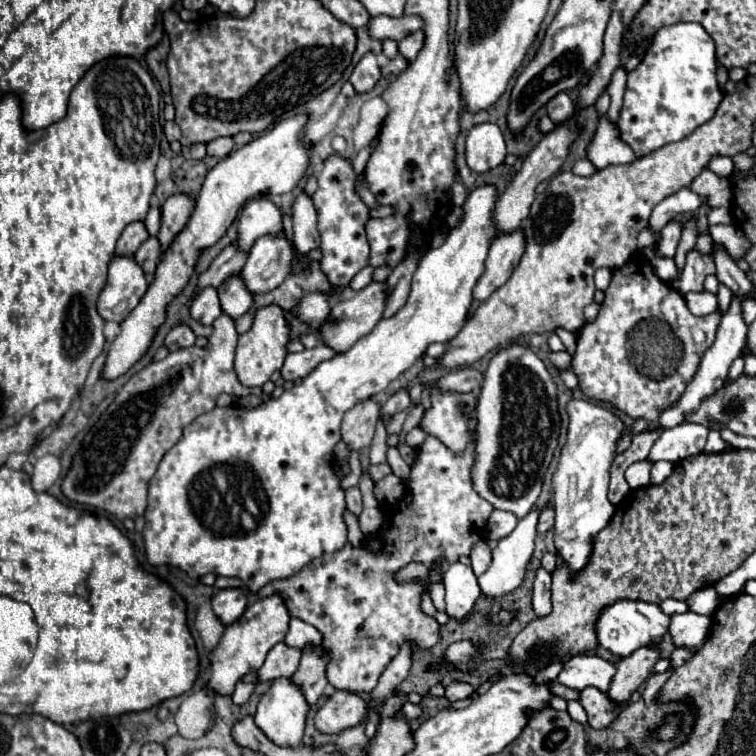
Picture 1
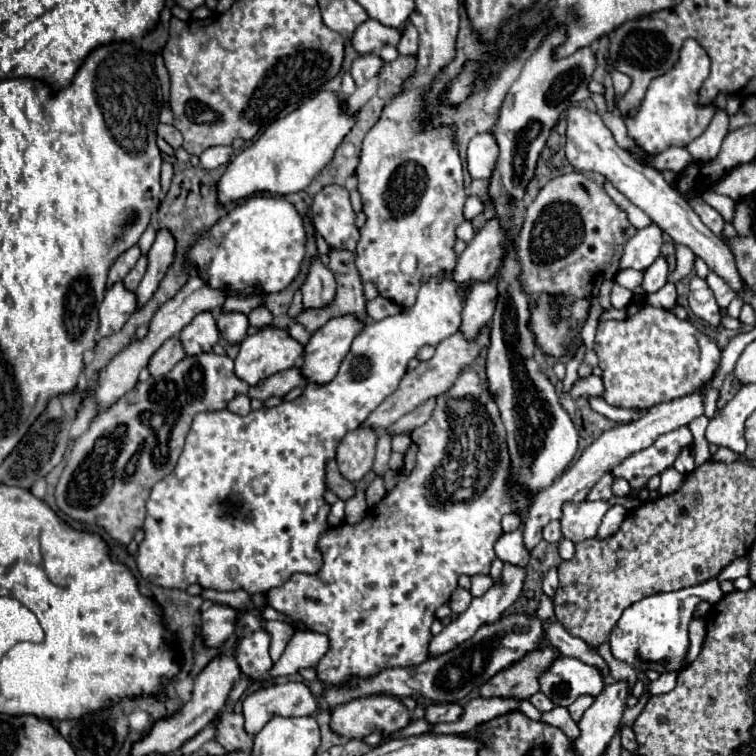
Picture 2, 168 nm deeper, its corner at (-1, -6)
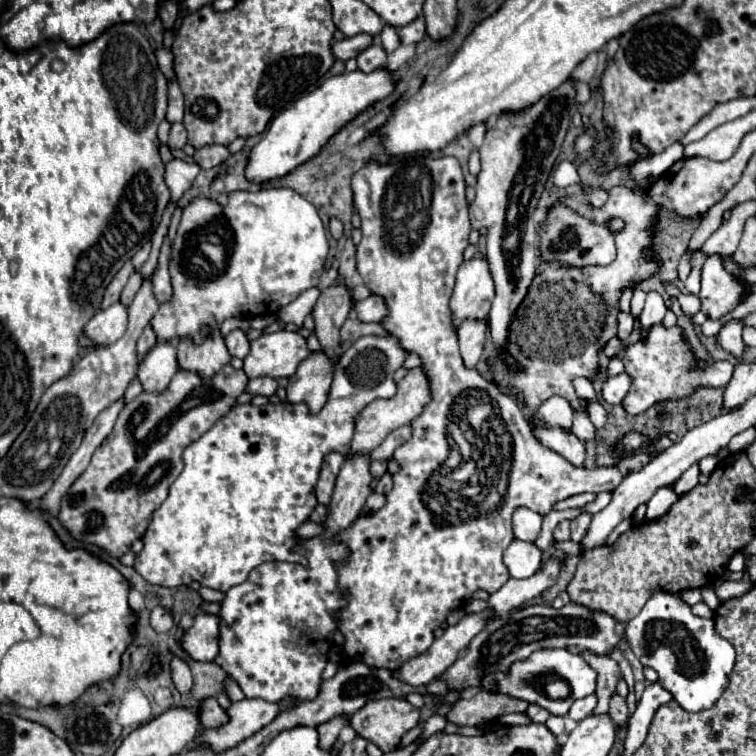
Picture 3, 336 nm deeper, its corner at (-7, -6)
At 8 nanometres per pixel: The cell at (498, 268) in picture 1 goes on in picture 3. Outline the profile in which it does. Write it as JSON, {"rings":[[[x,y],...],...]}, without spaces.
{"rings":[[[463,322],[463,326],[457,330],[459,352],[467,368],[475,368],[483,354],[485,330],[487,330],[487,322]]]}

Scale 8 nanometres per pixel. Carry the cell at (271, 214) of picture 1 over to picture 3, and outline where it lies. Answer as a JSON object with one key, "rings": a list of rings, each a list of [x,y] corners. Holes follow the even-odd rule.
{"rings":[[[261,188],[257,192],[237,190],[229,192],[225,200],[193,198],[183,208],[183,218],[177,230],[177,238],[171,246],[169,272],[171,272],[173,296],[167,302],[159,304],[157,314],[151,318],[151,328],[157,340],[161,342],[189,338],[193,344],[201,344],[209,338],[213,330],[219,330],[223,320],[227,318],[253,318],[253,316],[277,314],[279,308],[293,302],[301,292],[319,286],[319,276],[325,270],[327,254],[329,254],[329,242],[315,206],[291,188]],[[215,214],[223,214],[227,222],[231,222],[233,230],[233,252],[229,256],[225,270],[217,270],[201,252],[189,254],[185,250],[185,234],[207,226],[211,218],[215,218]]]}

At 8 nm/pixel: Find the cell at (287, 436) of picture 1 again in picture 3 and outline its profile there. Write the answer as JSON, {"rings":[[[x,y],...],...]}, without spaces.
{"rings":[[[383,336],[383,338],[359,338],[359,342],[353,342],[345,352],[343,358],[339,360],[335,372],[333,372],[333,384],[329,390],[329,400],[323,406],[323,410],[315,416],[309,414],[305,404],[287,404],[287,402],[279,402],[279,404],[265,404],[265,406],[251,406],[251,404],[241,404],[241,406],[233,406],[229,410],[227,416],[223,416],[219,422],[215,422],[215,426],[211,430],[207,430],[207,434],[203,434],[203,438],[199,438],[197,442],[193,442],[191,446],[187,446],[187,450],[183,452],[183,472],[179,474],[179,478],[169,486],[169,496],[167,500],[159,506],[159,510],[155,510],[155,514],[151,516],[151,522],[147,526],[147,532],[143,534],[143,550],[137,554],[135,558],[135,570],[151,584],[159,584],[159,586],[167,586],[167,588],[175,588],[175,586],[189,586],[191,582],[199,582],[201,586],[219,590],[219,592],[227,592],[231,586],[237,586],[241,582],[247,580],[249,572],[263,564],[263,562],[271,562],[271,560],[281,560],[281,562],[303,562],[303,558],[299,558],[299,554],[291,554],[291,546],[297,544],[295,540],[295,528],[301,526],[309,514],[313,512],[313,508],[317,506],[317,498],[315,498],[315,484],[319,478],[319,470],[323,464],[325,454],[337,450],[341,454],[349,452],[349,444],[355,432],[355,414],[359,414],[359,410],[363,410],[363,406],[367,406],[369,402],[373,402],[375,398],[391,398],[395,396],[395,382],[393,382],[393,374],[397,368],[403,366],[407,352],[399,350],[399,342],[395,342],[395,338],[391,336]]]}

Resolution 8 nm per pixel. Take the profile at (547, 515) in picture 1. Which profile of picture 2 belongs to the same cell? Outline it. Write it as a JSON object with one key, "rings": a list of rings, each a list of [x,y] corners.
{"rings":[[[553,520],[553,522],[549,522],[549,524],[543,528],[543,540],[547,540],[547,542],[559,542],[559,540],[561,540],[559,520]]]}

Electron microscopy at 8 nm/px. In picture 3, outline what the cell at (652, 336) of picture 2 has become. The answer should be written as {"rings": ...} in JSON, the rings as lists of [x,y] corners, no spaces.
{"rings":[[[661,324],[653,326],[651,334],[647,336],[645,342],[635,342],[633,346],[629,346],[625,350],[621,348],[621,340],[613,338],[603,348],[603,352],[609,358],[619,354],[625,364],[625,372],[633,378],[633,386],[631,386],[627,398],[623,400],[623,406],[629,414],[641,414],[649,406],[653,406],[655,402],[661,402],[661,400],[685,398],[685,396],[693,394],[699,386],[723,388],[729,384],[729,380],[733,376],[731,362],[707,362],[707,364],[699,366],[689,344],[681,338],[681,330],[677,326],[673,326],[673,328],[665,328]]]}

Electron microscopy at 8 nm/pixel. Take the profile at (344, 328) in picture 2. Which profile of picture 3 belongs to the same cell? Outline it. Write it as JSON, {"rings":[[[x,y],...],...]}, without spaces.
{"rings":[[[315,352],[297,366],[297,372],[287,384],[287,402],[307,404],[311,414],[317,414],[329,396],[335,364],[323,354]]]}

